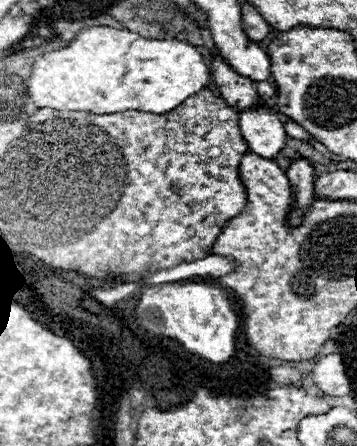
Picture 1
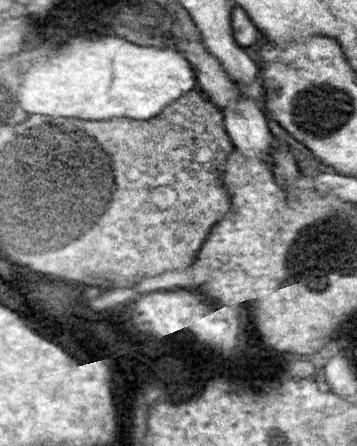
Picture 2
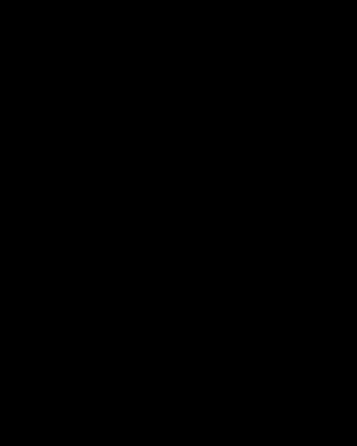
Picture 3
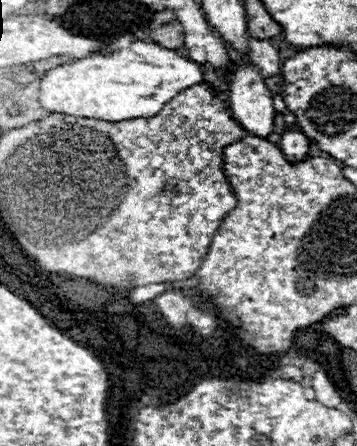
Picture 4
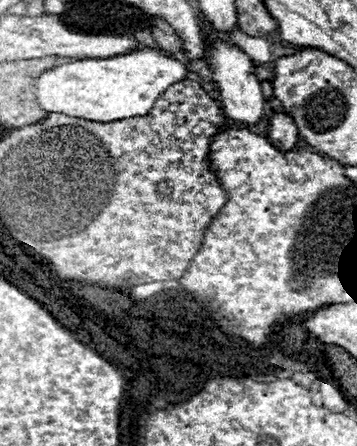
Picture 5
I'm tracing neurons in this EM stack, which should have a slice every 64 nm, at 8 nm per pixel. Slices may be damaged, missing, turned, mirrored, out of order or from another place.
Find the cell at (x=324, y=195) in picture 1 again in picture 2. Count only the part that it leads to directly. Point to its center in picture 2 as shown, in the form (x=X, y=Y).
(x=352, y=189)

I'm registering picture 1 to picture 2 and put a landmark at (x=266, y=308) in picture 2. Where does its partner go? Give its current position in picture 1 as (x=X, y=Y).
(x=253, y=313)

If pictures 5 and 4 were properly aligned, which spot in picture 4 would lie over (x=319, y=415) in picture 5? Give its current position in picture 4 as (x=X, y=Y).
(x=311, y=412)

